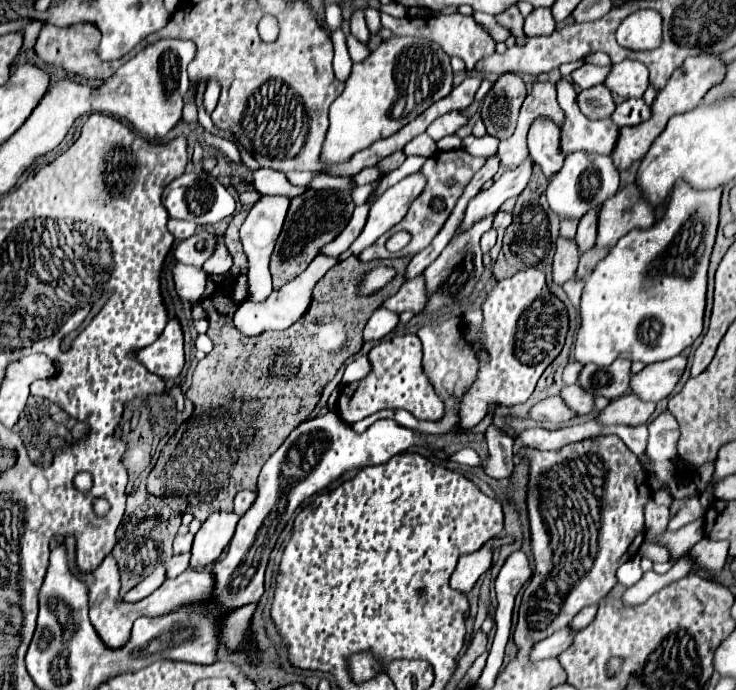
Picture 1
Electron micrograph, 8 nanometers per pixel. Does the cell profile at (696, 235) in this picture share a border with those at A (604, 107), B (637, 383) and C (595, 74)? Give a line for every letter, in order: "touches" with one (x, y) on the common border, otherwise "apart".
A: apart
B: touches (665, 359)
C: apart

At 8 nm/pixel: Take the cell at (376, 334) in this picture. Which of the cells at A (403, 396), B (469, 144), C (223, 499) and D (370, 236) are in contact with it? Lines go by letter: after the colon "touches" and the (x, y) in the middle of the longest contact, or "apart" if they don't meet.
A: touches (384, 337)
B: apart
C: touches (366, 323)
D: apart

